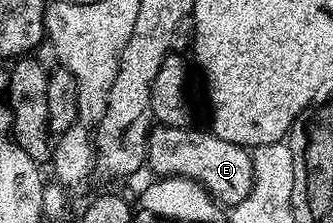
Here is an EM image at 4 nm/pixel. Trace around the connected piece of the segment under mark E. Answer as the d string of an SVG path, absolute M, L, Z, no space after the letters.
M156 124L147 134L146 168L152 169L159 177L184 177L196 181L220 205L233 207L244 201L253 187L251 154L244 146L229 143L206 128L203 129Z

